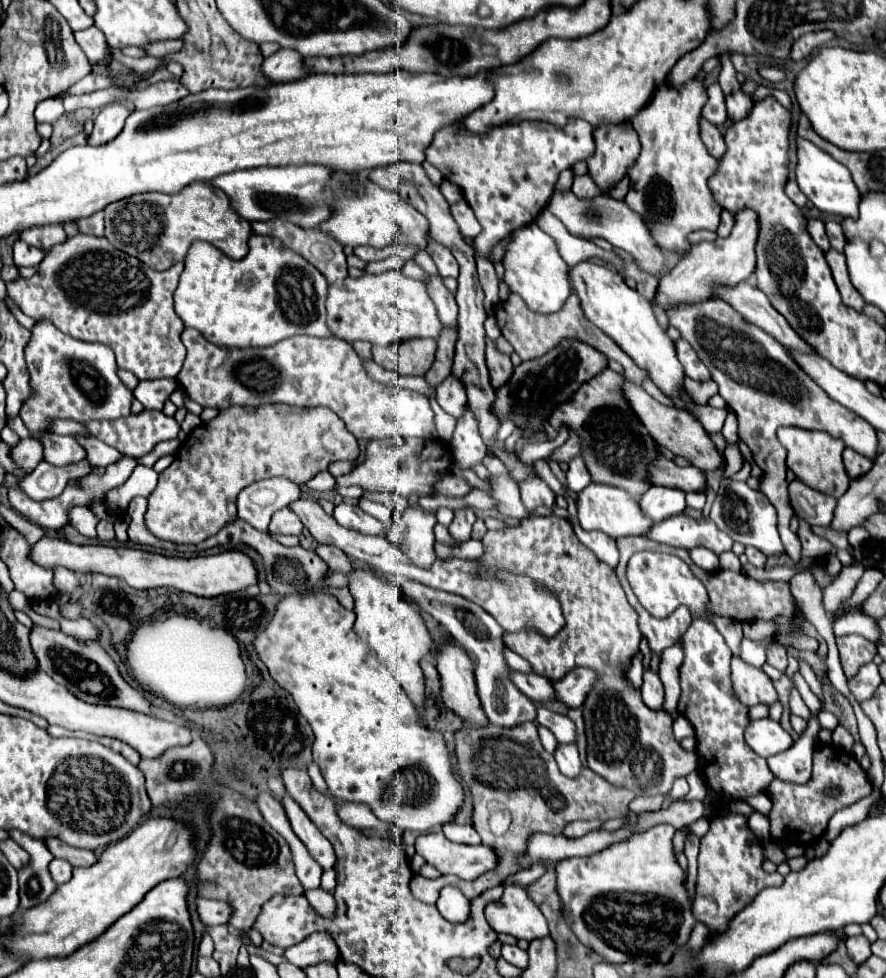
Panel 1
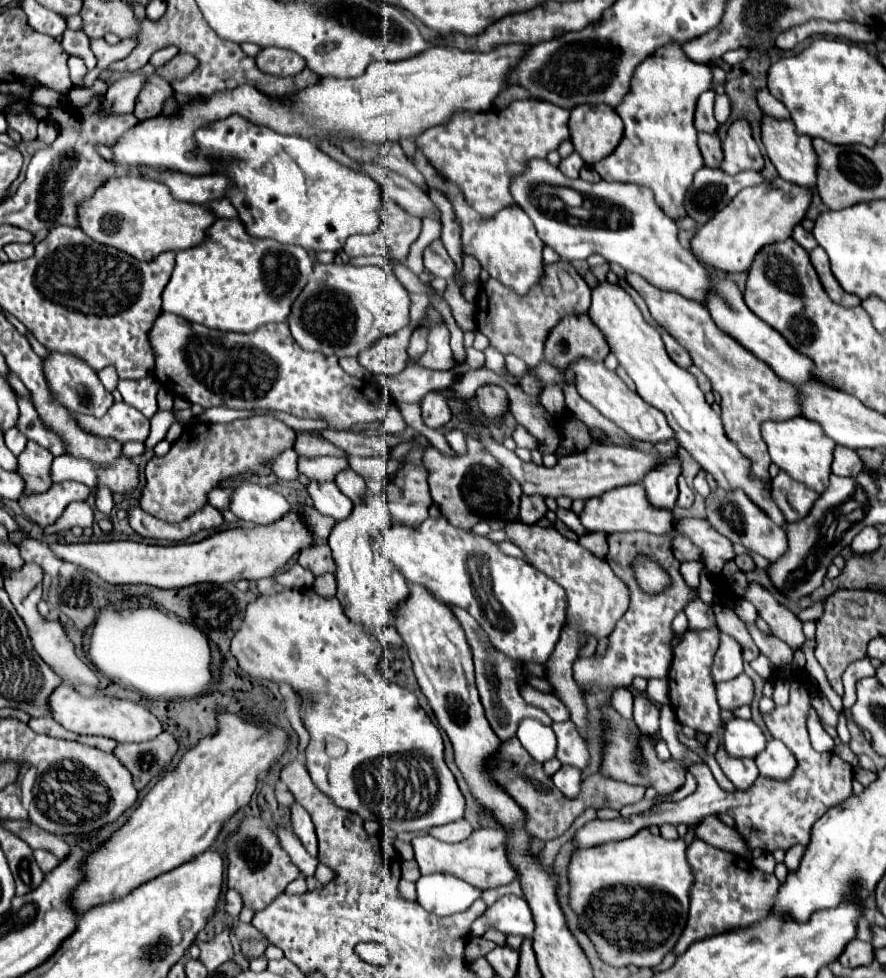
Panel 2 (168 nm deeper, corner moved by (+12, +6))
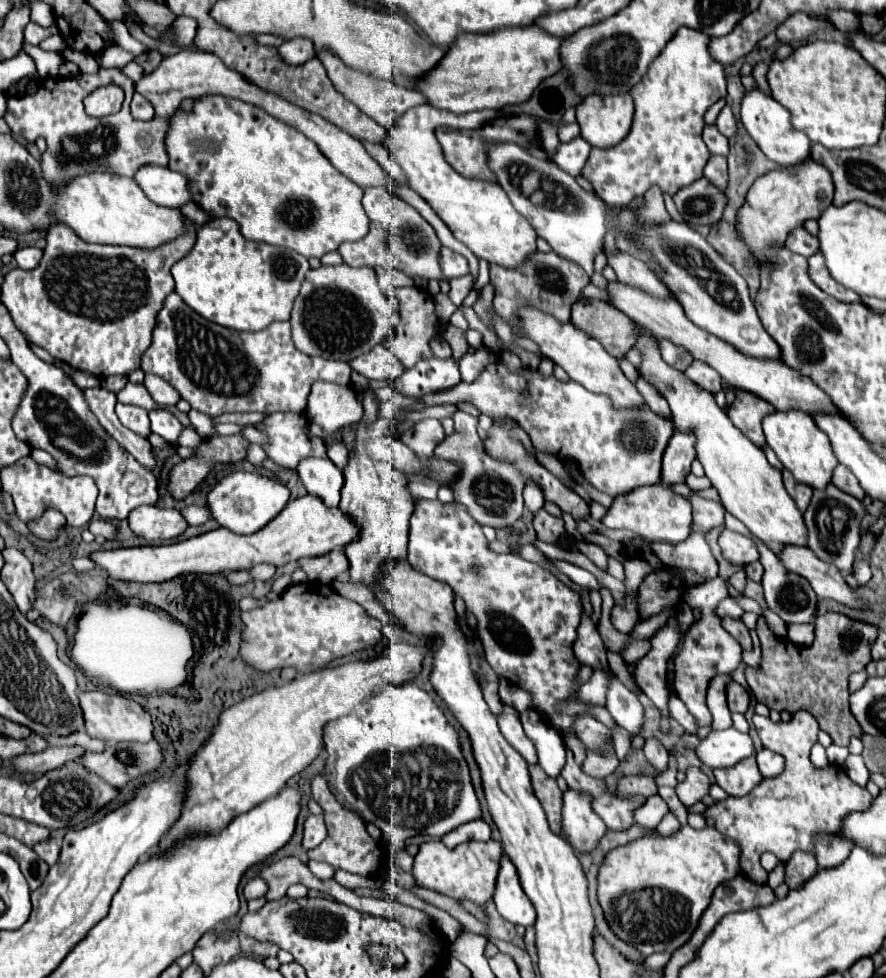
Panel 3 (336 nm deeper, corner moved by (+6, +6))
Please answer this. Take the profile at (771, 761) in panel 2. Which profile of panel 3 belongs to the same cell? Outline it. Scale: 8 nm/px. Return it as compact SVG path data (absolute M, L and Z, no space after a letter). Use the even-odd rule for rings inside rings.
M766 748L756 754L756 760L758 760L758 768L764 778L774 778L784 768L784 756L780 756L772 750L766 750Z

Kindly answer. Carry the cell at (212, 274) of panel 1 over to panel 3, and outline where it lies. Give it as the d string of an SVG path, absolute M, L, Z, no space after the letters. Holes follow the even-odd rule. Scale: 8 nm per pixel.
M212 218L198 230L194 248L172 266L176 294L202 318L232 330L262 330L272 322L290 320L294 298L300 292L304 274L310 270L308 258L280 246L250 242L240 234L238 222L230 218Z

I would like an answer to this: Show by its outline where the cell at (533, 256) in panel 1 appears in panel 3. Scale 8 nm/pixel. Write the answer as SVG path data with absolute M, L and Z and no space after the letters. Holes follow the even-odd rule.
M430 106L410 108L398 122L394 122L388 132L390 138L386 142L392 158L402 166L402 170L410 178L410 188L418 192L434 212L446 222L452 234L464 242L478 258L498 264L502 268L520 268L536 250L536 232L530 222L516 212L502 192L500 186L486 184L480 180L468 180L460 176L442 156L434 130L438 127L453 127L456 130L468 130L490 122L496 116L496 110L470 112L464 116L456 116L452 112L442 112Z

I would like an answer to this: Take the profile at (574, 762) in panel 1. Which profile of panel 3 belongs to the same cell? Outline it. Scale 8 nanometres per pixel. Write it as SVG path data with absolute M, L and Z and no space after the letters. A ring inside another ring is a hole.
M572 788L564 792L562 828L572 846L580 852L592 850L608 830L606 824L602 824L602 818L594 816L594 810L590 808L590 796L574 792Z

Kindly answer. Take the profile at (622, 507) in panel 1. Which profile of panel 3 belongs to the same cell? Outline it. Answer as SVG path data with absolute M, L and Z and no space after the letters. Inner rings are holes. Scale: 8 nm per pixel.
M652 484L646 488L636 488L626 496L616 496L608 508L602 524L608 528L626 528L636 532L648 542L670 542L678 544L688 538L692 526L692 506L684 496L674 494L662 484Z

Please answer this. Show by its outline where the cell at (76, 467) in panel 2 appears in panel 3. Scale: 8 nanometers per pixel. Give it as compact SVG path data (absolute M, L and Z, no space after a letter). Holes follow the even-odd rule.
M33 449L30 455L38 464L46 465L51 469L58 471L54 458L44 450Z

